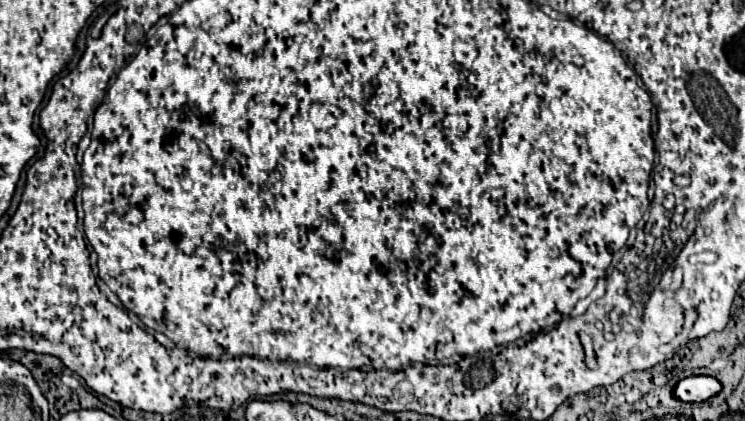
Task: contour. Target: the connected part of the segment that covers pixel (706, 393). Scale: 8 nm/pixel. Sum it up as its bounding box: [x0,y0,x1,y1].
[674,376,722,402]

